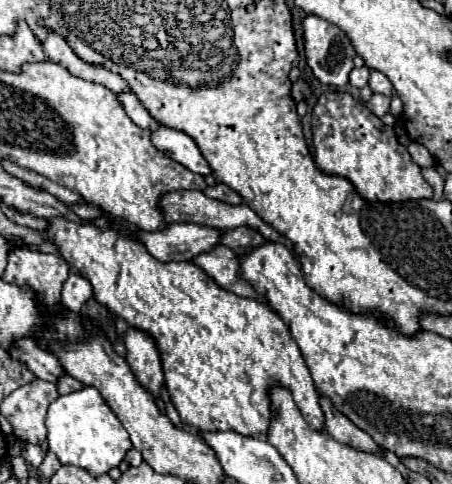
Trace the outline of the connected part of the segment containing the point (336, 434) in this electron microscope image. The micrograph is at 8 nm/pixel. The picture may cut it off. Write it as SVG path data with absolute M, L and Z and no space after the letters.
M319 396L319 404L321 404L323 416L325 416L325 432L327 434L331 434L335 440L339 440L343 444L355 446L359 450L375 452L381 456L381 450L373 442L373 438L367 432L363 432L361 428L357 428L345 414L341 414L327 396Z

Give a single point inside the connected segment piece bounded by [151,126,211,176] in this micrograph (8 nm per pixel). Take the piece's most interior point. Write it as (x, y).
(176, 144)

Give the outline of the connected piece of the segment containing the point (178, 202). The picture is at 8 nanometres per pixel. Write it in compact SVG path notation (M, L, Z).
M179 190L175 194L165 194L159 202L159 206L163 206L163 212L165 212L165 218L167 222L193 222L193 224L201 224L201 226L211 226L211 228L217 228L217 230L235 230L239 226L247 226L247 228L253 228L257 230L265 240L269 242L279 242L283 244L285 248L289 248L293 252L293 244L283 236L279 234L277 230L273 230L269 224L265 224L247 204L241 204L241 206L231 206L231 204L225 204L225 202L219 202L219 200L213 200L209 196L205 196L203 192L199 190Z

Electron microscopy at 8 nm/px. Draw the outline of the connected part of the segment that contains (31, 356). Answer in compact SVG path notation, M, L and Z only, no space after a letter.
M17 338L15 342L11 342L11 346L7 348L7 354L13 360L19 360L21 364L25 364L41 380L57 382L57 378L63 374L63 368L59 366L57 358L41 350L35 342L27 344L27 338Z

